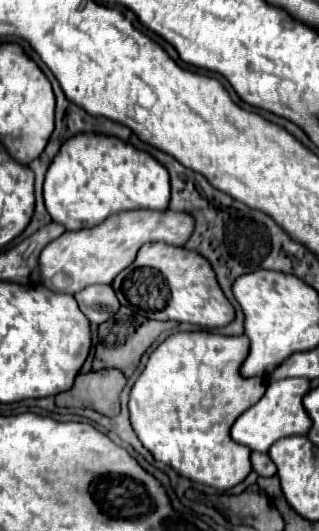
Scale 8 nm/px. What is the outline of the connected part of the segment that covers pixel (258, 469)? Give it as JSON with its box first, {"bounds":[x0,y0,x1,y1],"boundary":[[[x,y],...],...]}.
{"bounds":[251,453,277,477],"boundary":[[[251,453],[251,465],[253,465],[253,471],[261,477],[271,477],[277,471],[275,463],[271,463],[269,457],[263,453]]]}

